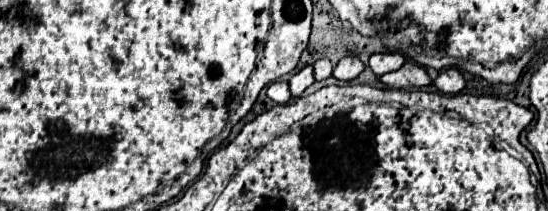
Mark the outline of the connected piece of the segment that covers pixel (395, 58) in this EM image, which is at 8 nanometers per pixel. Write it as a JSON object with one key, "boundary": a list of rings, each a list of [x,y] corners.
{"boundary":[[[393,51],[393,53],[375,53],[375,55],[371,55],[371,59],[369,59],[369,67],[371,67],[371,71],[373,71],[377,77],[401,69],[403,63],[405,63],[405,57],[403,57],[399,51]]]}

